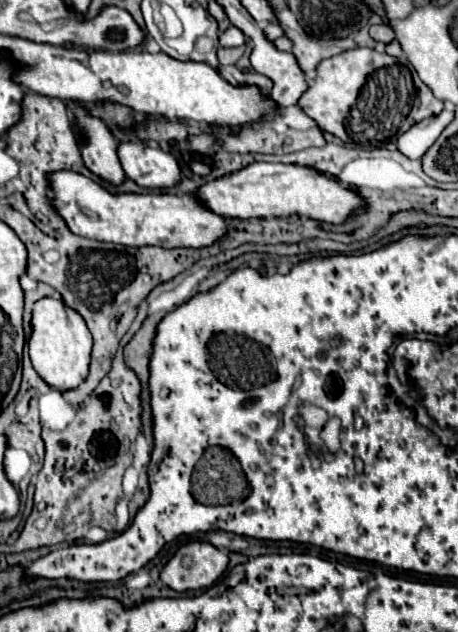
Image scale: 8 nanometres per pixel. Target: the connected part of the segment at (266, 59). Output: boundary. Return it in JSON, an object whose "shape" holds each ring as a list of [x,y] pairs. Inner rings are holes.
{"shape":[[[254,44],[250,63],[260,75],[273,81],[270,96],[279,107],[297,105],[308,89],[305,75],[290,51],[279,51],[274,44]]]}

